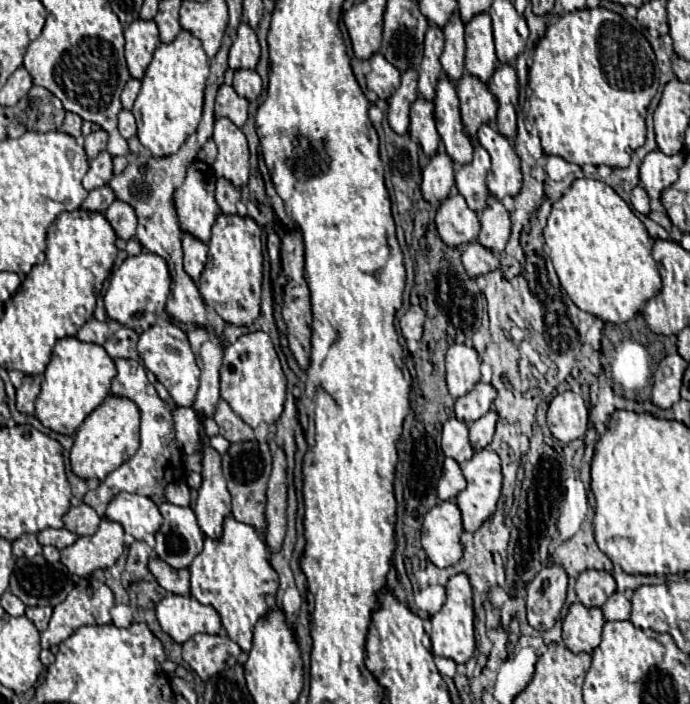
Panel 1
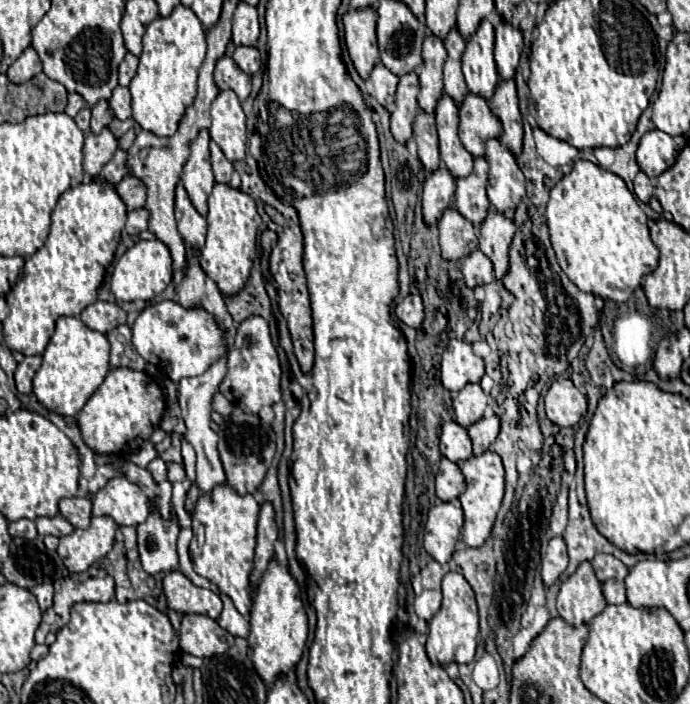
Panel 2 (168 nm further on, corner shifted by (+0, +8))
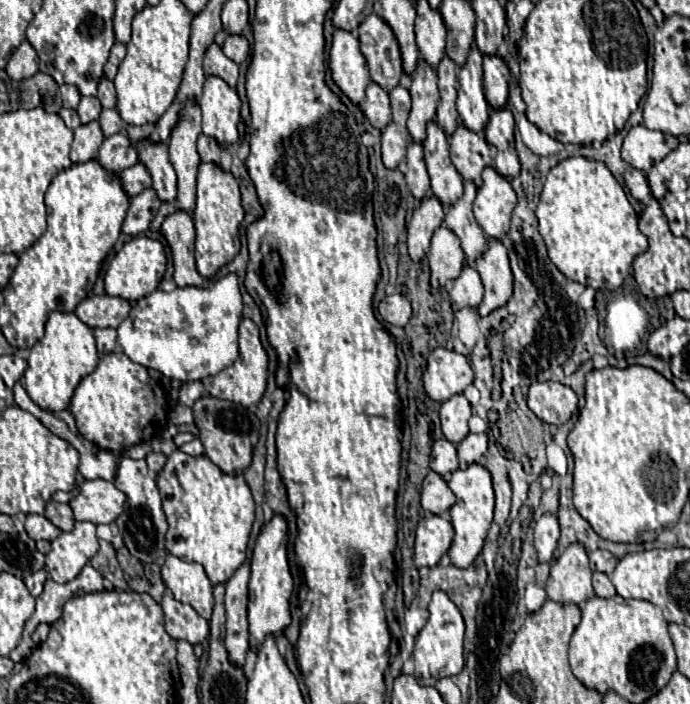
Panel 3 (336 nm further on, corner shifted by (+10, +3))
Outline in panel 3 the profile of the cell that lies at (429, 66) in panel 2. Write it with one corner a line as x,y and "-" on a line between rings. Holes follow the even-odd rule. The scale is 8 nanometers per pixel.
420,59
416,71
412,73
412,111
408,117
408,131
416,143
424,141
426,125
436,119
436,105
440,103
436,81
436,71
424,59

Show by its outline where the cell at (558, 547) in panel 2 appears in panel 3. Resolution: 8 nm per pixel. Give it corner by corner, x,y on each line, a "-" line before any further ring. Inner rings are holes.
544,513
536,521
536,527
534,527
534,547
536,547
538,559
542,563
552,559
558,537
560,537
560,525
556,521
556,515
554,513

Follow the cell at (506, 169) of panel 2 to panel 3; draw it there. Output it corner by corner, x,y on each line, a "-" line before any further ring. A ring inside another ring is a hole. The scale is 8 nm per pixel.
492,167
484,169
484,183
474,201
474,217
488,239
502,239
510,229
510,217
516,207
516,193
510,183

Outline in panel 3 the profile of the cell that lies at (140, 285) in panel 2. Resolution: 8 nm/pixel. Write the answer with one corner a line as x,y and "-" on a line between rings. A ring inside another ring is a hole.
146,235
142,237
132,237
128,243
124,243
124,247
116,253
116,257
112,259
106,277
104,277
104,285
106,285
106,293
114,295
114,297
122,297
128,301
138,301
140,297
146,297
148,293
156,291
164,271
166,271
166,251
164,245
158,239
150,239

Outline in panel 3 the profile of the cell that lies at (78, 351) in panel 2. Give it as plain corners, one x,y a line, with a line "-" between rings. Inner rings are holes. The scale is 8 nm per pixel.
52,311
46,321
44,337
30,349
28,369
24,371
24,389
30,399
46,411
62,411
70,405
76,385
98,365
96,341
92,329
74,313

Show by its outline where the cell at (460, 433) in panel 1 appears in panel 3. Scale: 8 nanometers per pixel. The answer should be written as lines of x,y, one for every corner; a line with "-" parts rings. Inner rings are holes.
440,439
432,445
432,455
430,455
430,469
436,471
438,475
446,477
452,471
458,469
458,457
456,457
456,447
446,441

